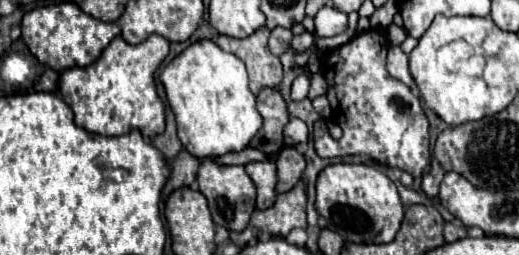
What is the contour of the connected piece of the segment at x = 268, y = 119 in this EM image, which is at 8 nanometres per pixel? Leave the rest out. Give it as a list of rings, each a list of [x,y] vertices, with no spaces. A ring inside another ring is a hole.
[[[263,88],[257,94],[257,110],[263,116],[263,126],[253,136],[249,146],[275,156],[283,148],[283,128],[289,122],[287,104],[279,90]]]

